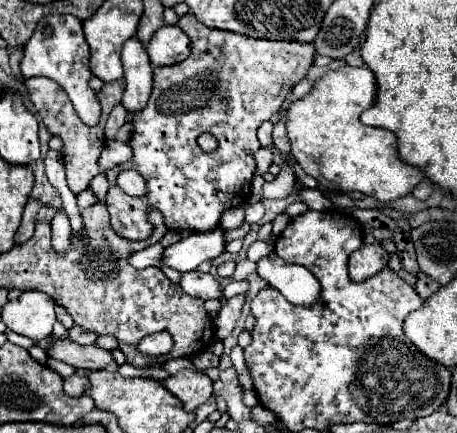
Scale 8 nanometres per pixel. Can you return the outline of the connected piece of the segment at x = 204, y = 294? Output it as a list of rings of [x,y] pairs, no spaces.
[[[184,272],[180,280],[180,288],[200,300],[222,300],[224,288],[218,284],[218,280],[212,274],[204,272]]]

